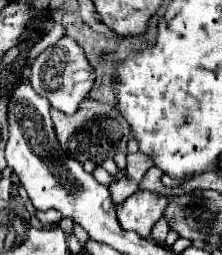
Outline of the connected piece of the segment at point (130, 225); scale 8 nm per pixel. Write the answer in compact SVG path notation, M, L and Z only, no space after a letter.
M135 192L123 204L117 206L117 220L127 232L137 232L147 238L153 224L163 216L167 208L167 198L153 192Z

